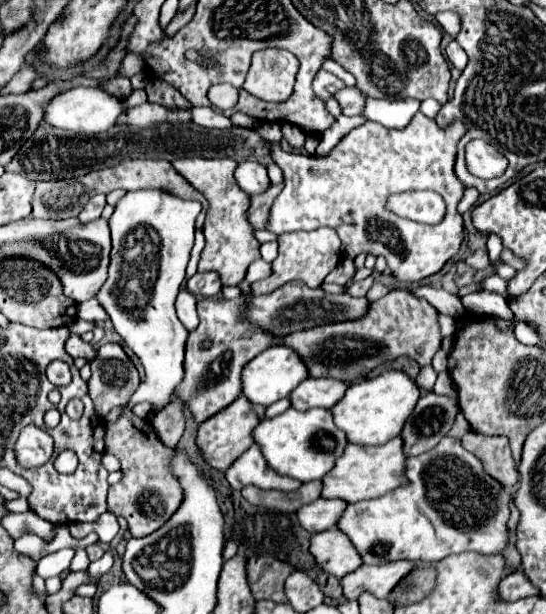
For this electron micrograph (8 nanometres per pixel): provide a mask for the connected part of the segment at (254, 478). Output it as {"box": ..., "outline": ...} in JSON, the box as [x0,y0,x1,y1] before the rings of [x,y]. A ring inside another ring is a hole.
{"box":[226,445,300,491],"outline":[[[252,445],[248,451],[244,451],[226,471],[226,479],[232,489],[242,491],[248,485],[254,485],[258,489],[276,489],[276,491],[294,491],[300,487],[298,481],[278,477],[276,471],[270,471],[266,461],[262,459],[262,453],[258,451],[258,445]]]}

